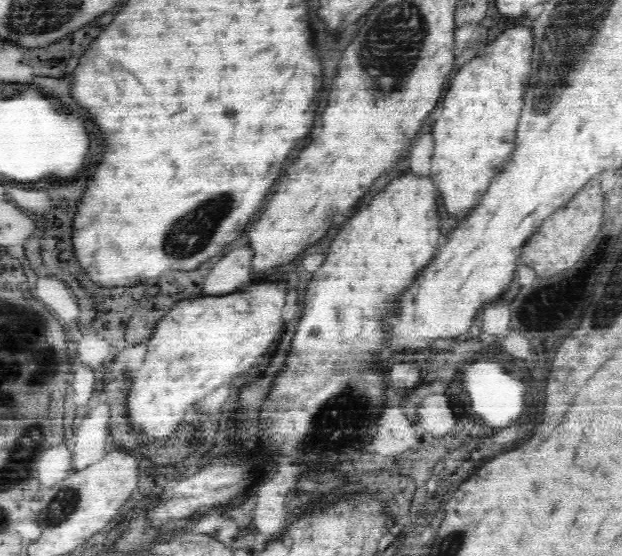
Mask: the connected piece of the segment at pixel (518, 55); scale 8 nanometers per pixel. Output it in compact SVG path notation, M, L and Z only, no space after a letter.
M514 26L506 28L486 48L482 60L470 60L468 64L460 66L458 74L451 80L450 88L446 90L440 112L438 112L434 124L433 135L435 147L432 155L432 168L430 174L434 175L438 182L444 204L448 212L460 214L466 212L468 206L476 204L476 198L484 194L488 188L488 182L492 174L500 170L500 166L508 160L508 154L512 152L512 140L516 134L518 116L524 106L524 90L526 90L526 74L530 74L530 60L532 60L532 46L534 46L534 34L528 26Z

